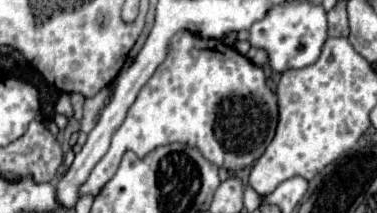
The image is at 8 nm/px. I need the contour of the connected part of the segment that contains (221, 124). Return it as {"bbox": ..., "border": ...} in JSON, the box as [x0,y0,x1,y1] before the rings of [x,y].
{"bbox":[79,31,277,195],"border":[[[181,31],[173,37],[167,59],[139,91],[127,119],[115,131],[109,151],[95,165],[79,193],[97,195],[117,171],[125,151],[131,149],[139,157],[145,157],[159,145],[175,141],[197,147],[219,167],[229,171],[243,169],[263,155],[275,135],[275,127],[277,99],[267,87],[265,73],[243,55],[225,47],[225,43]]]}

